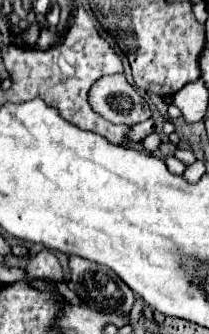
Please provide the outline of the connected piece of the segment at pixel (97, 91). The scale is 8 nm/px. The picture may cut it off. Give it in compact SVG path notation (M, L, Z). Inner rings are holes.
M123 74L103 76L89 90L91 108L113 124L139 124L151 116L149 104Z

